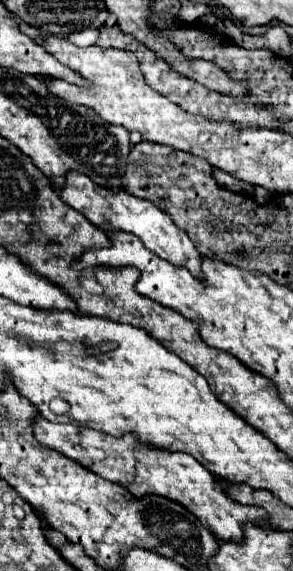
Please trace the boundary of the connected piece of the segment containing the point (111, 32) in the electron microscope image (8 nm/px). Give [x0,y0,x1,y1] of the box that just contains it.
[98,27,154,63]

